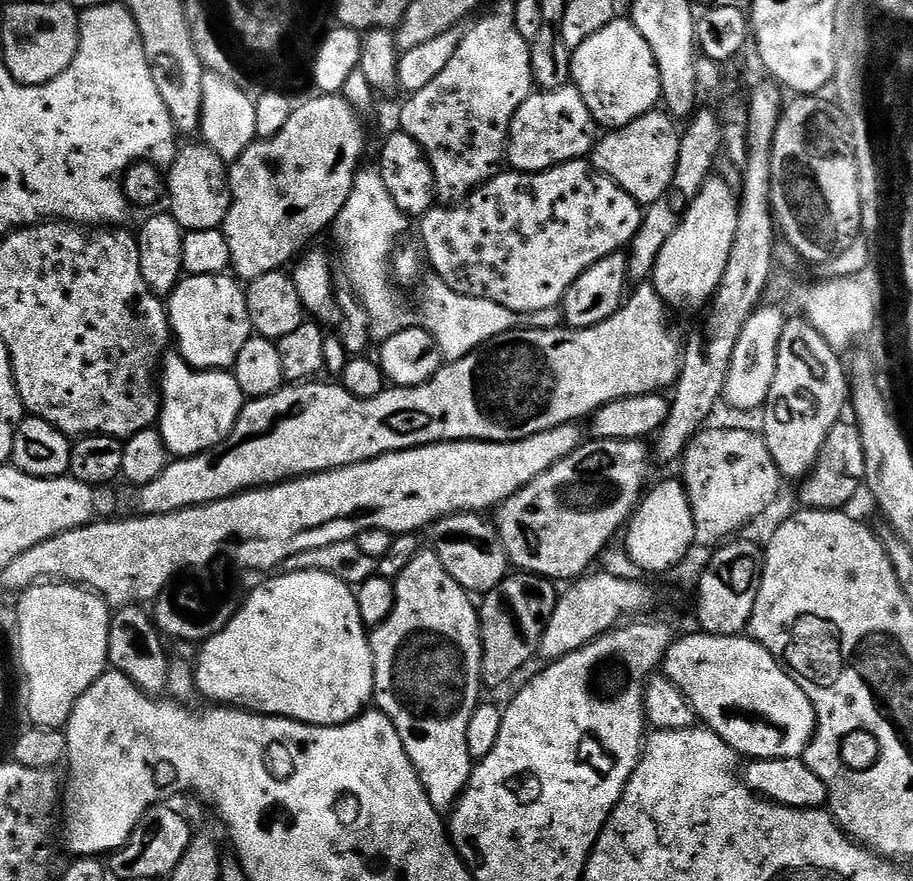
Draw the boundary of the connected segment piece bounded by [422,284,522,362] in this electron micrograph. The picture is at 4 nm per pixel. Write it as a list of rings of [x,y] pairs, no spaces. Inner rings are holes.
[[[440,284],[432,288],[424,296],[423,327],[431,332],[440,347],[440,355],[445,361],[461,360],[476,348],[485,347],[495,341],[503,332],[513,332],[521,327],[521,313],[510,310],[498,302],[488,300],[485,296],[463,294],[459,296],[452,288]]]

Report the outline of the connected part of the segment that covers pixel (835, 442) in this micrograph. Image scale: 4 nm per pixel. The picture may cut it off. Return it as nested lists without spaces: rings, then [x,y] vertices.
[[[855,423],[835,424],[818,454],[811,473],[799,481],[800,500],[808,510],[840,510],[856,496],[864,484],[866,454],[862,446],[862,434]]]

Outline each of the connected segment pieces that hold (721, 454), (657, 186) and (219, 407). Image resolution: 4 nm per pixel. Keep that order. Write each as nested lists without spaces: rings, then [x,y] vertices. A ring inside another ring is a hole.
[[[705,427],[696,433],[693,440],[688,443],[684,451],[682,465],[684,476],[682,483],[688,491],[690,506],[694,514],[694,530],[696,531],[696,544],[719,545],[727,541],[739,528],[747,526],[751,520],[756,520],[776,500],[780,492],[782,477],[770,450],[766,446],[763,435],[759,431],[747,432],[744,428],[712,428]]]
[[[653,110],[634,118],[626,126],[605,131],[590,153],[590,163],[596,171],[626,190],[626,194],[641,206],[658,202],[674,178],[674,166],[678,166],[682,132],[679,127],[676,129],[675,123],[677,121],[667,111]]]
[[[178,354],[165,355],[158,387],[162,397],[158,431],[176,458],[197,456],[222,443],[234,430],[234,422],[246,403],[231,371],[192,368]]]

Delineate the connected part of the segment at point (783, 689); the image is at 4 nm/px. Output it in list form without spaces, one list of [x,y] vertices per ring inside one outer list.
[[[696,630],[693,636],[677,635],[675,639],[673,639],[672,645],[666,650],[662,672],[663,675],[670,678],[670,682],[674,682],[674,686],[678,686],[678,690],[682,690],[682,694],[688,699],[688,703],[692,705],[693,713],[695,713],[699,719],[701,716],[701,718],[704,719],[701,721],[703,721],[707,727],[716,731],[741,757],[755,758],[758,760],[762,758],[794,758],[795,760],[799,760],[803,757],[804,751],[808,749],[812,735],[816,733],[814,706],[810,702],[806,690],[802,690],[802,686],[796,681],[795,676],[793,676],[776,657],[771,656],[757,640],[753,640],[747,635],[717,636],[715,632],[705,632],[703,630]]]

